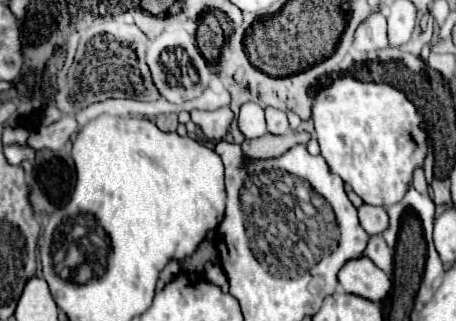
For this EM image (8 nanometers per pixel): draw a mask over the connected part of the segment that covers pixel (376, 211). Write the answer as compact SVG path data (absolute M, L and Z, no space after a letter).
M362 204L358 208L358 220L368 234L382 234L388 228L388 214L380 206Z

